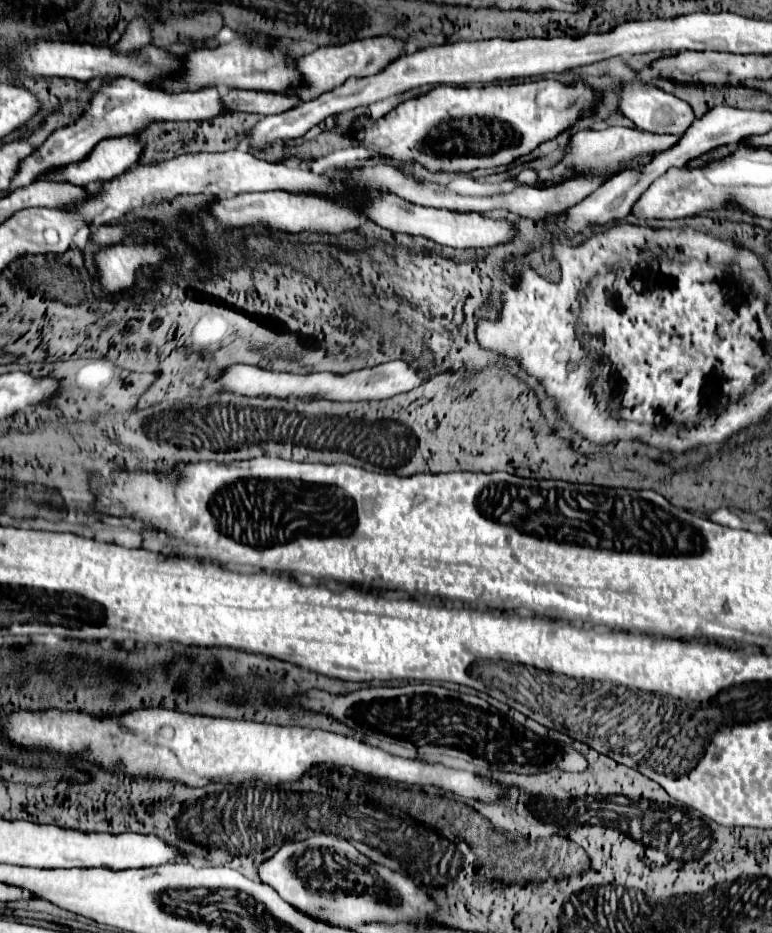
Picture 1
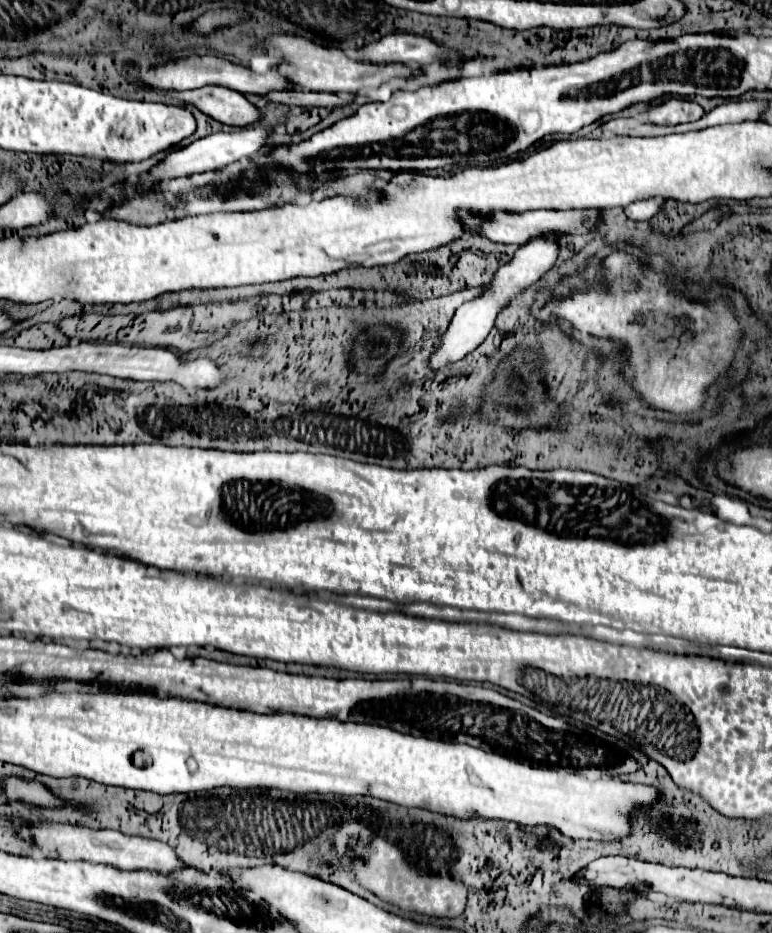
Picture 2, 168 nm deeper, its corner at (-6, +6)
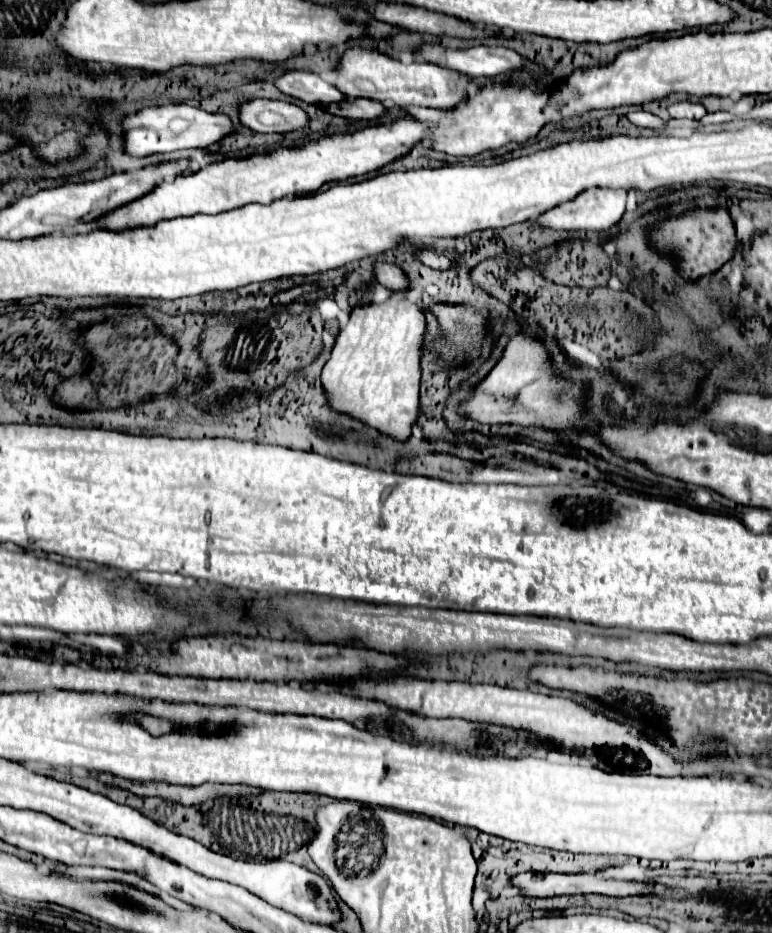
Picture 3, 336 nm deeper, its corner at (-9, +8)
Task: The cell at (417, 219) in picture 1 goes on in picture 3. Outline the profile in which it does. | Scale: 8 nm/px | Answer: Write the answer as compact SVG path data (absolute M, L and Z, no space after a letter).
M588 189L580 193L574 201L562 203L556 209L550 209L548 213L538 217L538 225L546 229L558 229L558 231L584 231L584 233L602 233L614 227L622 215L624 215L624 203L626 203L626 191L622 189Z

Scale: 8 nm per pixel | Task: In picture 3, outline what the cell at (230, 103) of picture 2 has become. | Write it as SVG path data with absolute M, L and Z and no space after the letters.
M254 99L236 107L238 121L258 133L286 133L306 125L308 115L286 101Z

